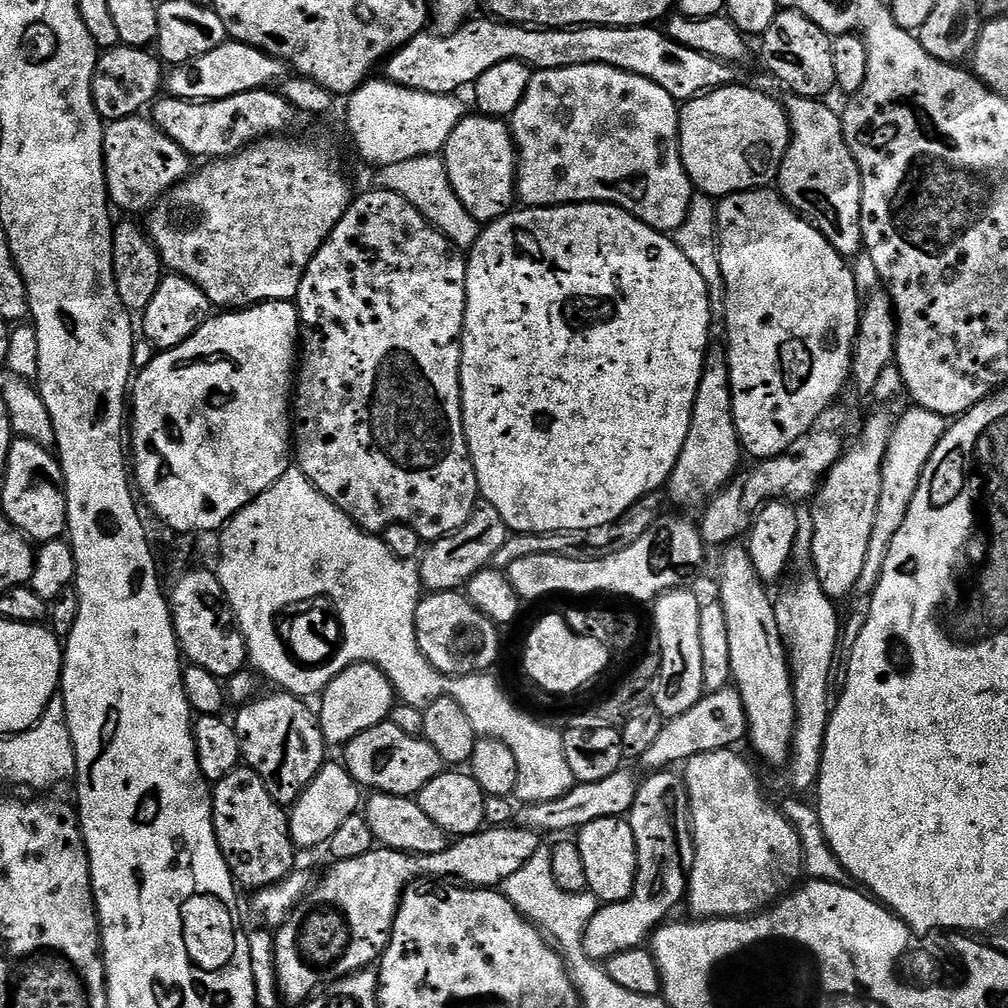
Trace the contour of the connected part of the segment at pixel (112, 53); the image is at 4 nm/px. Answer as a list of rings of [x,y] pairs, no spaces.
[[[117,46],[107,49],[97,59],[92,75],[92,97],[101,120],[111,122],[143,113],[161,95],[162,64],[150,53],[151,51],[142,48]]]

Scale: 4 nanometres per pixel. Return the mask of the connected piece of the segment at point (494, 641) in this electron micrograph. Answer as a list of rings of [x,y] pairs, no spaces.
[[[459,591],[433,592],[421,599],[416,608],[416,637],[422,654],[447,676],[475,676],[488,668],[500,656],[501,629],[486,618]]]

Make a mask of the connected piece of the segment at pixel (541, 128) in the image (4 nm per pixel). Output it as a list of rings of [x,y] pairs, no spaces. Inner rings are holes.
[[[583,64],[558,70],[536,70],[532,81],[522,98],[522,102],[511,114],[510,127],[512,138],[516,142],[518,153],[518,171],[516,173],[516,195],[521,205],[530,208],[555,208],[557,204],[612,204],[626,210],[655,232],[675,233],[687,216],[688,207],[694,193],[694,185],[688,178],[684,163],[680,157],[680,108],[678,102],[662,86],[654,86],[638,74],[623,72],[605,64]]]

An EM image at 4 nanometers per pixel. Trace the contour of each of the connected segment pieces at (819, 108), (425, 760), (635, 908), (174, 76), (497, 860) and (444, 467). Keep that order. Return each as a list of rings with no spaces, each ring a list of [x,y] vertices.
[[[793,95],[787,99],[782,105],[788,115],[792,140],[780,163],[778,191],[795,212],[824,235],[838,254],[855,258],[864,248],[860,225],[862,182],[858,162],[846,146],[841,113],[827,108],[823,99],[808,100]]]
[[[385,722],[358,734],[354,739],[343,745],[342,763],[352,777],[356,779],[361,789],[372,792],[385,792],[395,796],[415,797],[440,772],[445,771],[444,760],[421,737],[402,734],[398,726]]]
[[[665,770],[647,777],[648,781],[641,783],[636,789],[636,797],[634,798],[634,806],[628,813],[626,819],[628,825],[634,830],[634,842],[636,843],[636,853],[638,854],[638,866],[636,867],[636,881],[634,882],[634,890],[629,900],[623,900],[621,904],[606,904],[594,914],[594,918],[590,918],[590,922],[584,931],[584,953],[592,960],[597,962],[606,962],[614,954],[622,954],[631,948],[641,947],[651,937],[657,928],[661,927],[669,919],[668,916],[676,908],[676,903],[685,899],[688,890],[688,875],[692,872],[692,863],[694,862],[694,846],[692,845],[692,818],[688,814],[688,789],[684,786],[684,781],[679,775],[675,776],[675,771]]]
[[[229,39],[222,46],[187,64],[177,64],[166,76],[166,92],[174,100],[221,100],[255,88],[268,88],[285,79],[286,64],[249,44]]]
[[[485,826],[480,831],[470,834],[469,836],[461,836],[453,839],[446,850],[442,850],[442,854],[426,854],[425,856],[414,856],[406,852],[399,852],[393,848],[385,848],[383,846],[373,847],[371,852],[362,854],[362,858],[350,858],[349,860],[335,861],[331,866],[332,869],[325,874],[324,877],[317,879],[313,883],[309,893],[296,905],[296,909],[288,915],[288,920],[275,929],[274,939],[276,941],[276,981],[280,987],[281,997],[285,1001],[288,1000],[292,1004],[300,1004],[309,999],[317,990],[323,989],[332,983],[333,980],[341,980],[343,976],[353,976],[356,972],[363,972],[371,969],[373,965],[379,961],[381,952],[386,950],[388,945],[388,933],[392,931],[392,923],[396,917],[397,906],[400,904],[401,898],[404,897],[404,889],[409,884],[419,881],[421,878],[436,878],[432,876],[449,876],[449,881],[459,882],[461,885],[469,888],[490,888],[495,889],[497,886],[503,885],[506,878],[510,878],[510,874],[515,874],[517,870],[522,870],[522,866],[528,857],[535,854],[536,849],[541,847],[542,836],[539,832],[531,832],[529,828],[521,828],[519,826],[505,826],[502,828],[493,828]]]
[[[375,191],[364,192],[361,196],[359,193],[349,204],[338,226],[334,226],[318,254],[314,254],[294,301],[300,309],[302,341],[298,352],[298,375],[294,380],[294,460],[309,482],[365,532],[380,534],[391,524],[405,524],[410,530],[418,530],[421,541],[431,542],[457,532],[472,516],[481,499],[478,478],[464,437],[464,411],[460,405],[460,339],[466,314],[468,261],[465,253],[433,228],[424,215],[406,202],[406,198],[393,192]]]

